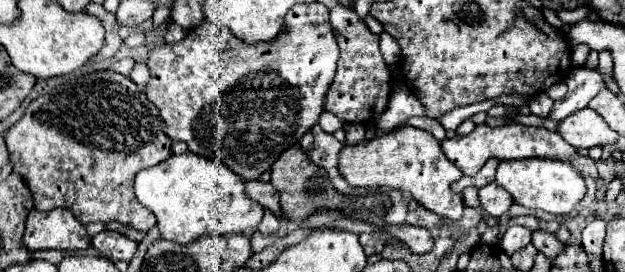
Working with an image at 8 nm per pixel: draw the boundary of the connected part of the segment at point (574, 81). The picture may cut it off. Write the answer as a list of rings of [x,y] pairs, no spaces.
[[[587,67],[573,69],[565,81],[569,85],[569,91],[563,99],[555,101],[553,111],[547,117],[549,121],[561,121],[563,117],[575,111],[585,109],[589,99],[593,99],[601,89],[607,89],[607,81],[603,79],[599,69],[587,69]]]

